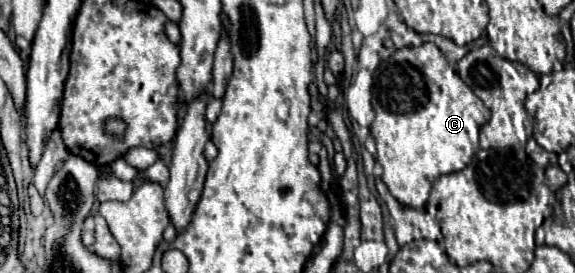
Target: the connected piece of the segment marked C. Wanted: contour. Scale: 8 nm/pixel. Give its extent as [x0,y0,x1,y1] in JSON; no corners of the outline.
[370,42,490,208]

